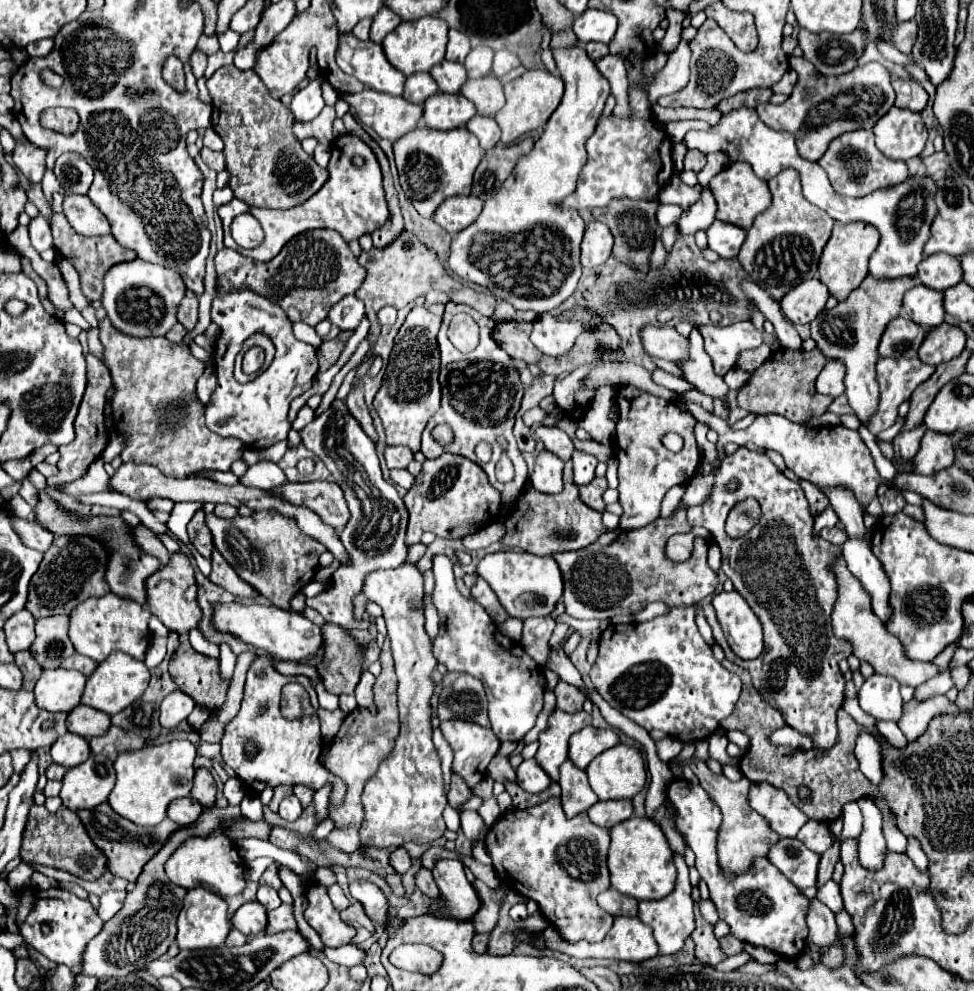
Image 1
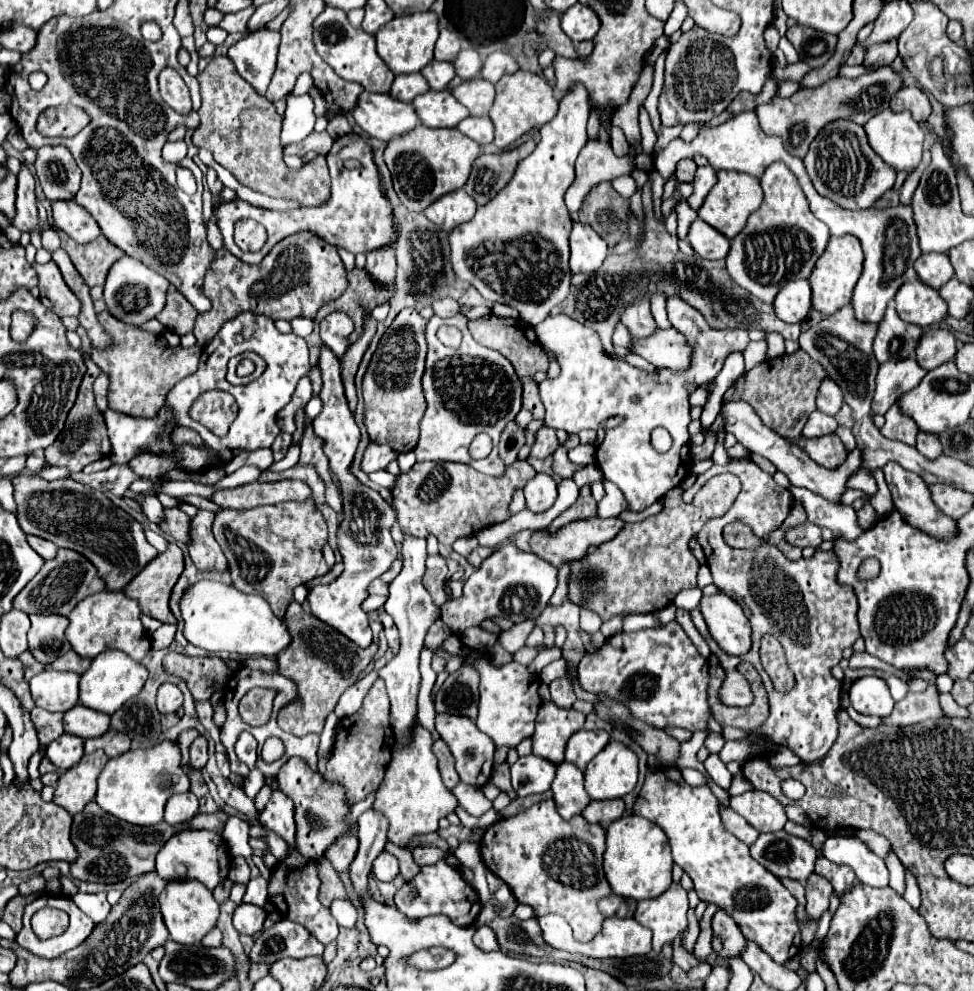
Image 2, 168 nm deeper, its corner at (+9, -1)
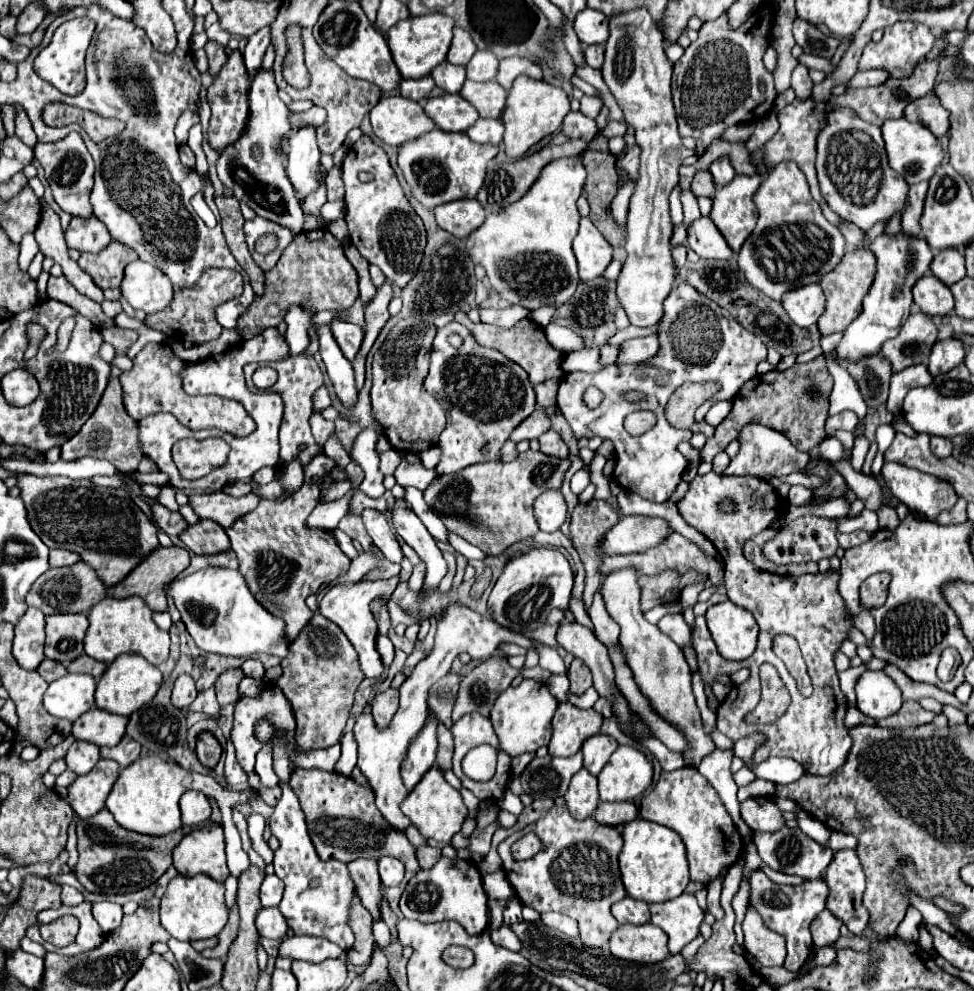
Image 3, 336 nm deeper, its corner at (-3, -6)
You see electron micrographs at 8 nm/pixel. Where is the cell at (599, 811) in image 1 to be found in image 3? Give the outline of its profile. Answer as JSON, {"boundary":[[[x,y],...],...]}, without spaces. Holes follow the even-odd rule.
{"boundary":[[[601,802],[597,806],[595,820],[605,826],[621,826],[637,818],[637,808],[633,802]]]}

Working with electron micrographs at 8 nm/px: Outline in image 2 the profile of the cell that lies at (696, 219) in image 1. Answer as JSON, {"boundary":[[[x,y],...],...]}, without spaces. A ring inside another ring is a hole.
{"boundary":[[[697,167],[697,173],[695,173],[695,181],[693,181],[693,187],[695,187],[695,193],[693,197],[689,197],[689,205],[693,209],[699,209],[705,195],[711,191],[711,187],[717,183],[717,171],[713,171],[713,167]]]}

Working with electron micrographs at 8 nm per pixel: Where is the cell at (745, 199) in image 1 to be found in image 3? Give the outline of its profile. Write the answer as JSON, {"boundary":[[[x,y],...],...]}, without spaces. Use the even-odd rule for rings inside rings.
{"boundary":[[[757,174],[735,176],[731,184],[717,188],[713,196],[711,220],[735,252],[741,250],[743,242],[749,238],[757,224],[757,206],[753,196],[761,182],[763,178]]]}

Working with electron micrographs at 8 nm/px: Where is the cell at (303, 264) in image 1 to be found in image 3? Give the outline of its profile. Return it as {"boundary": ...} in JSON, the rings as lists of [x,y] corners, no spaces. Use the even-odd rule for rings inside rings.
{"boundary":[[[327,228],[301,232],[283,252],[277,266],[265,274],[263,296],[257,296],[255,302],[247,308],[247,312],[239,316],[235,330],[243,340],[247,340],[257,336],[269,326],[279,326],[289,306],[309,308],[309,312],[321,312],[321,310],[335,312],[351,308],[357,294],[359,294],[357,272],[345,258],[341,242]]]}

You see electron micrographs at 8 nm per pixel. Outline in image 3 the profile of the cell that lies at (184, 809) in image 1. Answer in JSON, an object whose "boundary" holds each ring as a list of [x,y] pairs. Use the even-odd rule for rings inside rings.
{"boundary":[[[189,790],[181,796],[181,820],[185,826],[201,826],[211,816],[209,798],[201,792]]]}

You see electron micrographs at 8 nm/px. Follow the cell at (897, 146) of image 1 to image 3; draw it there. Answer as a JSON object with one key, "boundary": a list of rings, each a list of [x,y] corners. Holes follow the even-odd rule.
{"boundary":[[[897,118],[897,120],[887,120],[881,126],[881,132],[883,132],[887,156],[889,156],[889,166],[895,172],[899,172],[911,186],[917,182],[929,180],[933,176],[935,168],[943,160],[943,148],[939,144],[939,140],[929,132],[929,128],[925,128],[919,122],[909,122],[905,118]]]}

